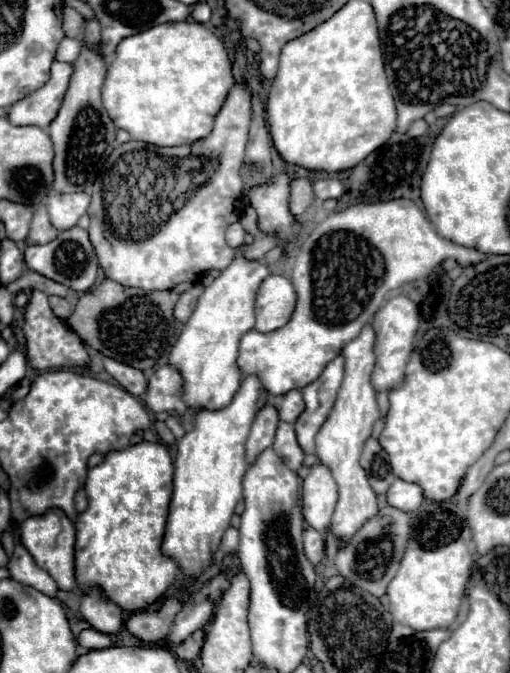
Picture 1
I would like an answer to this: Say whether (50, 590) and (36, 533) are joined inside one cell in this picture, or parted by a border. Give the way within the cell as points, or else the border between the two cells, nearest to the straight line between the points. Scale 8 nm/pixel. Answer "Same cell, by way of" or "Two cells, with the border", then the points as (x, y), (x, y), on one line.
Two cells, with the border (18, 543), (27, 549), (27, 552), (31, 554), (39, 568), (46, 570), (53, 577), (53, 580), (55, 580), (59, 587), (59, 591)

